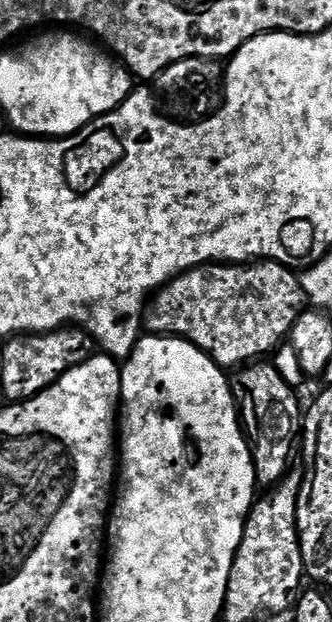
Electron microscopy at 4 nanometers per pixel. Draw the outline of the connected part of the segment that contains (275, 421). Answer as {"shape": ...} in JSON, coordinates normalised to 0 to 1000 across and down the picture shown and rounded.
{"shape":[[[777,579],[759,585],[741,585],[711,596],[714,609],[699,609],[702,640],[714,645],[714,658],[726,683],[750,706],[762,727],[762,751],[774,767],[777,783],[819,785],[858,770],[883,743],[883,715],[898,715],[901,699],[913,691],[913,653],[895,648],[898,629],[864,617],[822,585],[798,579]]]}

